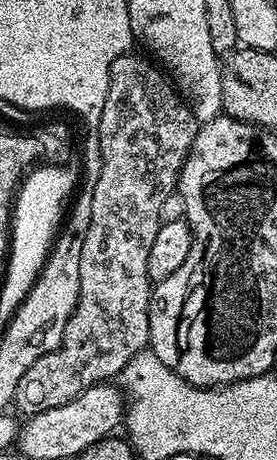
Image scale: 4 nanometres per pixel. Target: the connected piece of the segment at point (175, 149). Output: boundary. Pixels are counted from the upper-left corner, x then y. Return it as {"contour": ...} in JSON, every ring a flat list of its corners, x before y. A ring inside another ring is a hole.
{"contour":[[129,53,119,55,110,65,110,77,108,78,108,92,106,101,102,105,102,117,100,118,100,139,101,139,101,157,102,169,98,176,97,184,93,191,93,205,91,206,90,229,86,232,86,241,83,242,82,261,79,262,79,284,78,297,74,301,68,320,64,325,64,334,61,337,59,347,52,352,47,352,39,356,26,373,22,374,22,379,18,381,17,396,23,397,24,403,33,412,54,409,58,405,66,405,66,401,77,399,84,392,85,387,93,387,96,383,103,383,111,380,111,375,119,376,124,370,124,366,138,352,145,350,149,346,148,334,150,333,150,297,154,286,152,278,148,275,148,262,150,261,150,247,154,245,154,237,158,237,158,229,162,222,160,214,164,211,164,206,168,203,168,198,174,195,180,181,180,170,188,156,188,150,194,145,194,137,198,130,198,122,194,113,188,107,184,97,178,92,172,80,151,58]]}

